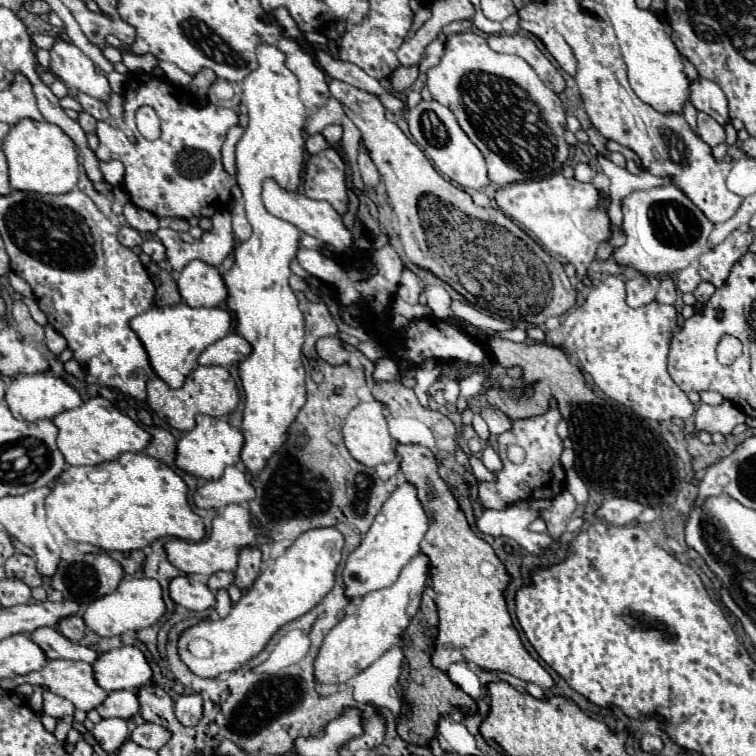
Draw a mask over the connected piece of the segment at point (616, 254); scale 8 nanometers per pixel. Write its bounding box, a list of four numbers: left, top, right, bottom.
[613,184,713,274]

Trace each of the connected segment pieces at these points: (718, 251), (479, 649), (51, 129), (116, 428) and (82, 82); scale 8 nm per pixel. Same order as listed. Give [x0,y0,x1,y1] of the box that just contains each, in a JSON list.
[[699,230,753,288],[395,444,553,690],[3,120,79,194],[53,396,151,466],[51,42,111,102]]

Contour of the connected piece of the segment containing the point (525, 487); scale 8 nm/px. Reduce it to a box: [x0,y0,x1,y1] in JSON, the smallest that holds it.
[477,404,565,510]

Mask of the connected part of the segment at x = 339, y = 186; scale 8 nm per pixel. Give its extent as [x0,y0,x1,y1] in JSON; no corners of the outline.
[303,148,347,216]

